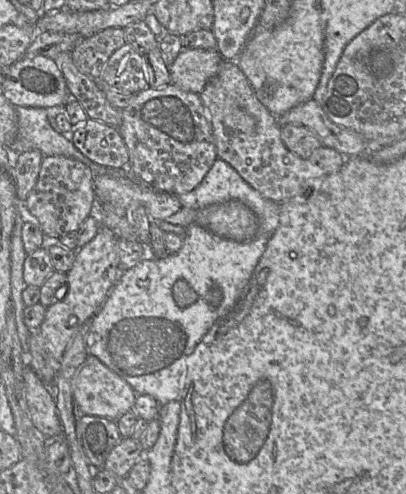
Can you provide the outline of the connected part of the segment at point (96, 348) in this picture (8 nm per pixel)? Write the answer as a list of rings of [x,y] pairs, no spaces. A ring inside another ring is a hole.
[[[257,219],[256,236],[245,242],[221,238],[197,224],[192,224],[186,227],[182,247],[177,253],[169,254],[163,259],[146,257],[134,267],[121,272],[120,280],[90,321],[90,330],[86,337],[88,355],[97,357],[123,378],[138,395],[150,395],[162,406],[170,401],[180,401],[186,384],[187,358],[210,328],[235,307],[265,251],[269,235],[261,233],[261,219]],[[180,279],[186,281],[198,295],[195,303],[188,307],[179,307],[173,297],[173,285]],[[215,288],[220,291],[220,299],[212,304],[206,297]]]

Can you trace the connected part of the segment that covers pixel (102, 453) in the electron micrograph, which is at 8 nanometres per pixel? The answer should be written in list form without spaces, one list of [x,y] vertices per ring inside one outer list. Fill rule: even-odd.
[[[81,414],[79,423],[81,443],[89,463],[94,469],[100,469],[122,438],[116,420]]]

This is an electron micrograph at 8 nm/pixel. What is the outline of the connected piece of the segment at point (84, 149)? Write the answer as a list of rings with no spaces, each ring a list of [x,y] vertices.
[[[88,118],[79,126],[74,126],[73,139],[75,147],[98,166],[123,170],[128,167],[129,154],[119,130],[101,121]]]

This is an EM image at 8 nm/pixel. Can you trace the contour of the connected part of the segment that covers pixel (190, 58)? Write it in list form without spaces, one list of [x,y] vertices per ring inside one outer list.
[[[183,49],[169,67],[171,83],[183,91],[200,94],[218,73],[222,61],[218,50]]]

